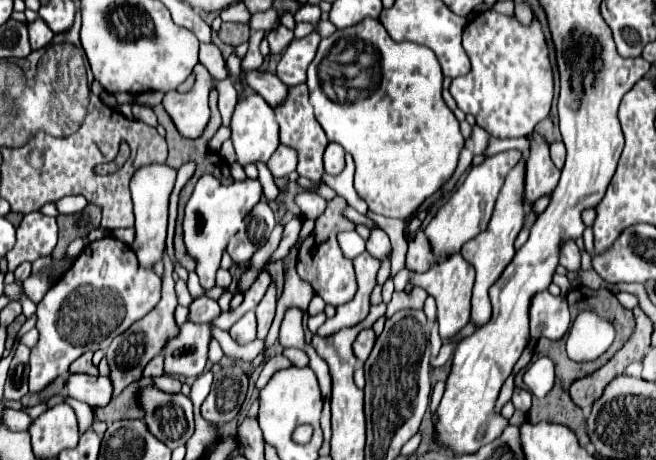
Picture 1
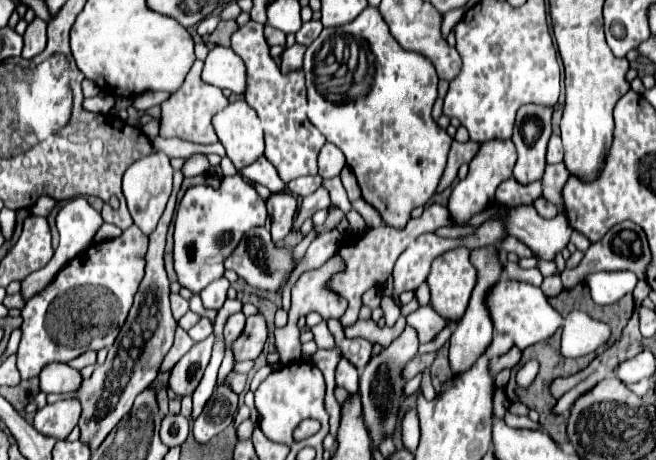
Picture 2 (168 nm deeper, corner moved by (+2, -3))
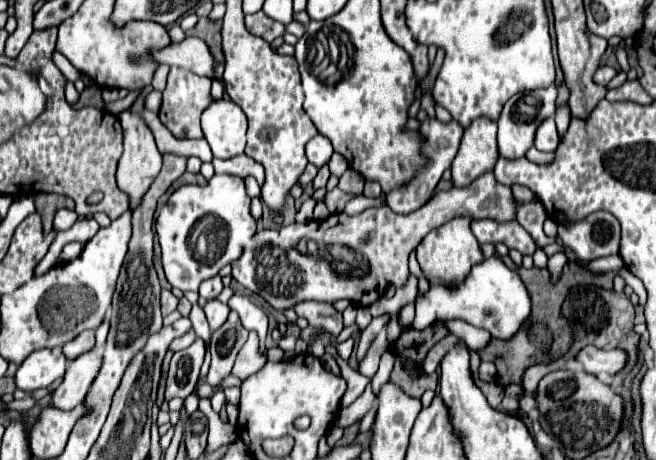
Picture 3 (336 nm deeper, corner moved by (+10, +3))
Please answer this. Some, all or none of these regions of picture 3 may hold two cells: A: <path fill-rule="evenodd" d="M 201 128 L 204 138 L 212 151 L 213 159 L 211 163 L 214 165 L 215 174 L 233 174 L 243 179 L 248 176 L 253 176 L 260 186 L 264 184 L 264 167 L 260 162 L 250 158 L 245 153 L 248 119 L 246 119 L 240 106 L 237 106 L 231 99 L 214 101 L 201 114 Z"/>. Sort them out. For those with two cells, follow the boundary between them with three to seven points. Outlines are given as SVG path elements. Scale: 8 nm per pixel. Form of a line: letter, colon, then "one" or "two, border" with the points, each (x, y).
A: two, border (244, 153), (227, 158), (213, 157)

